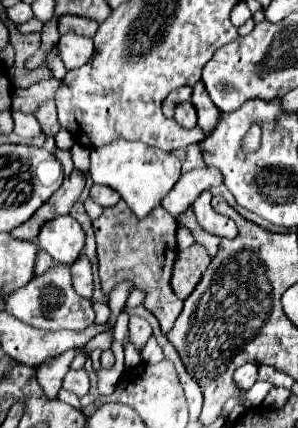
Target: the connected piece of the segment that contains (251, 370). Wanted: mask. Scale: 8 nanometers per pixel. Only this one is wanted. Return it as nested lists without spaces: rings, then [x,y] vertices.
[[[247,362],[247,364],[243,364],[241,368],[235,370],[233,380],[237,382],[239,388],[251,388],[257,382],[257,376],[259,376],[259,364],[257,362]]]

